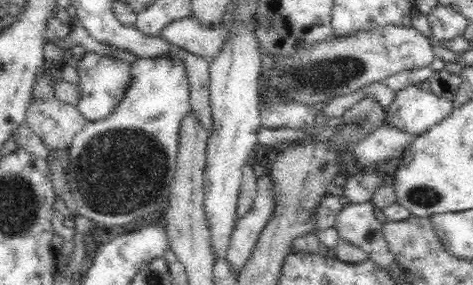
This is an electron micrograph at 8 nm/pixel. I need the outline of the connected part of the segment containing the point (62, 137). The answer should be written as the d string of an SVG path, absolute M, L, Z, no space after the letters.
M31 97L26 104L24 123L39 135L52 152L65 149L86 123L76 105L55 97Z

